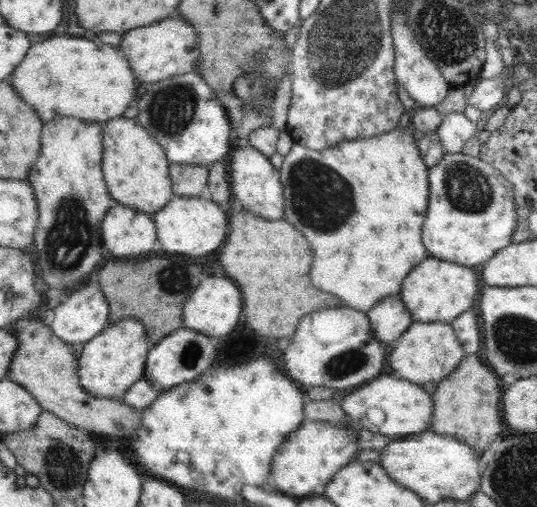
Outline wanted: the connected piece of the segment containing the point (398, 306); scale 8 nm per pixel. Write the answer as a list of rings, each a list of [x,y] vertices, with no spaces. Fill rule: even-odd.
[[[398,294],[385,297],[382,302],[374,305],[367,315],[374,337],[388,349],[389,345],[392,346],[398,341],[413,323]]]

